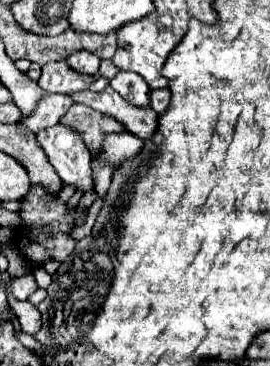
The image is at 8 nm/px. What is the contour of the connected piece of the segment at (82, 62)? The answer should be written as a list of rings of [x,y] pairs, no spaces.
[[[81,50],[81,52],[75,52],[67,58],[69,66],[81,74],[97,74],[99,70],[99,58],[87,50]]]

